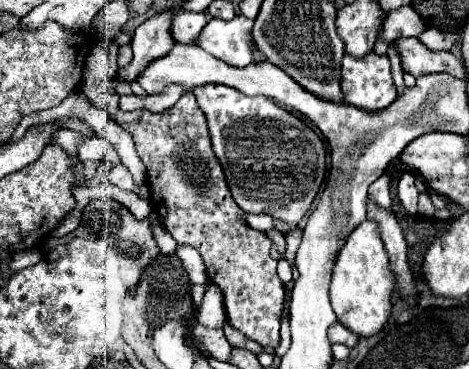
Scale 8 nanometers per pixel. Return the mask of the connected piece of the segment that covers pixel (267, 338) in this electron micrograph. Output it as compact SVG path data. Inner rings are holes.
M113 41L95 45L91 49L91 53L87 55L87 61L85 61L85 73L83 73L85 77L81 83L81 91L87 93L89 99L97 107L105 109L111 115L111 119L131 135L137 155L147 167L147 187L149 187L149 201L151 201L153 211L159 215L159 221L165 227L165 231L169 231L169 235L179 245L191 245L201 253L209 279L215 285L219 285L219 289L223 291L227 323L231 327L235 327L237 331L241 331L247 339L259 343L261 347L277 347L279 345L279 321L281 321L283 303L285 303L285 289L277 277L277 259L271 253L273 241L263 231L251 229L245 223L245 211L235 203L235 199L227 187L223 167L211 149L205 115L197 107L195 95L185 93L173 107L169 107L161 113L149 113L145 109L133 111L133 113L121 111L115 101L117 93L103 89L103 87L99 89L99 85L111 85L111 77L117 71L117 49L119 47Z

